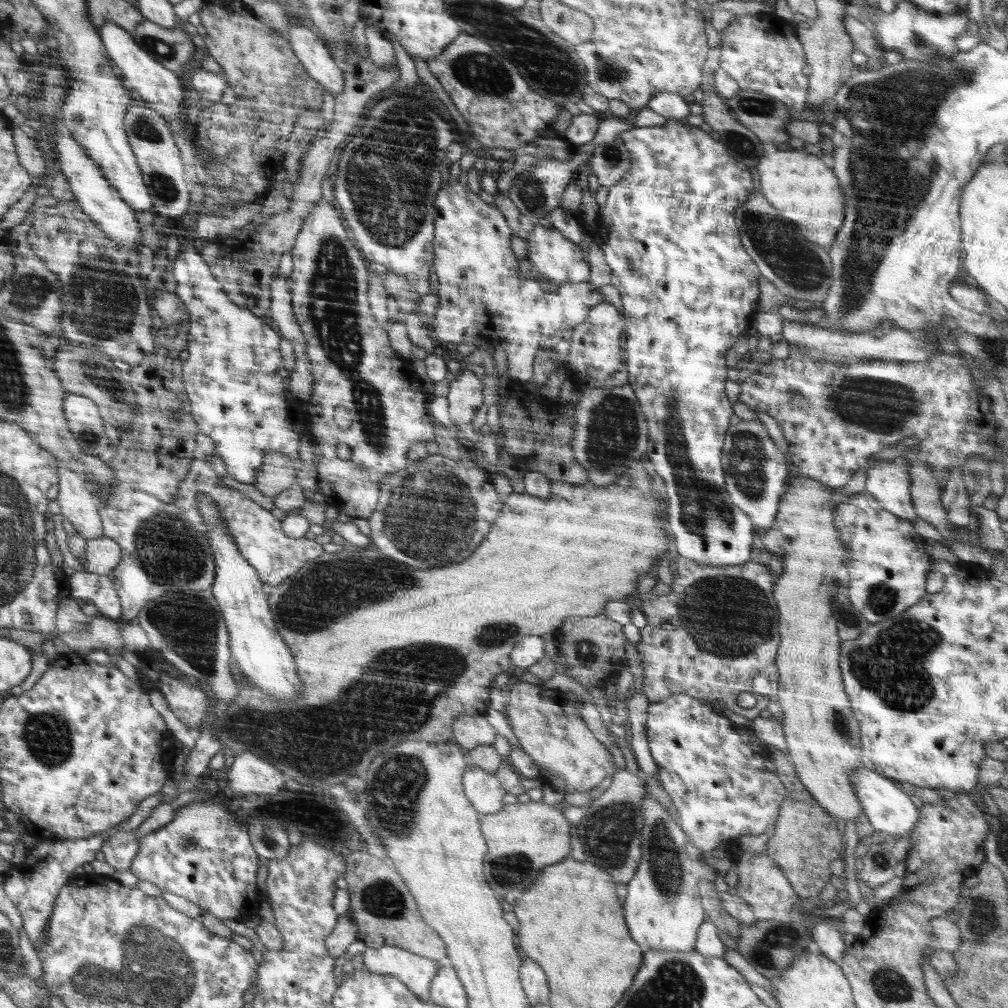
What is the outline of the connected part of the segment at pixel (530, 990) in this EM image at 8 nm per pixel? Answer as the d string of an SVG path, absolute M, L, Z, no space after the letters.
M522 955L519 969L520 983L522 983L523 991L527 994L531 1006L548 1003L550 991L542 968L536 962L532 962L530 957Z

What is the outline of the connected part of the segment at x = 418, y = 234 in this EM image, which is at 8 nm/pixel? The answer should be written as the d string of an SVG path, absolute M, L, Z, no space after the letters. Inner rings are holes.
M414 92L391 93L390 96L383 98L366 114L358 134L346 144L334 176L335 202L367 260L378 262L382 270L406 276L414 290L424 296L434 290L430 270L434 270L434 258L437 257L434 250L434 200L442 184L440 168L446 150L458 142L458 130L454 130L454 122L450 122L434 102L420 100Z

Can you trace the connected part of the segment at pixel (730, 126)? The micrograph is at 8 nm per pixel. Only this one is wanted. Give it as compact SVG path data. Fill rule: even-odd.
M719 45L710 49L707 54L707 59L703 64L702 71L702 82L701 88L703 89L704 99L701 101L702 106L702 116L704 122L713 128L714 135L718 140L727 148L729 153L736 159L740 160L748 168L754 168L760 162L760 158L764 156L763 154L768 150L762 148L760 144L760 139L752 132L749 128L746 128L738 119L735 118L735 115L731 110L728 110L728 106L723 101L723 97L718 95L713 87L714 81L713 76L715 70L719 67Z

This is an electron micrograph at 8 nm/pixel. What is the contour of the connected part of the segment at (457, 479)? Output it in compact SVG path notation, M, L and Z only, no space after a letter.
M434 454L418 460L416 464L406 466L406 470L390 473L381 480L379 486L381 498L378 509L367 518L371 526L369 535L372 540L371 546L398 562L418 566L420 570L440 568L466 560L474 552L474 548L484 540L484 536L492 527L492 522L503 508L503 501L498 498L492 482L484 476L484 470L470 459L454 462L446 456Z

